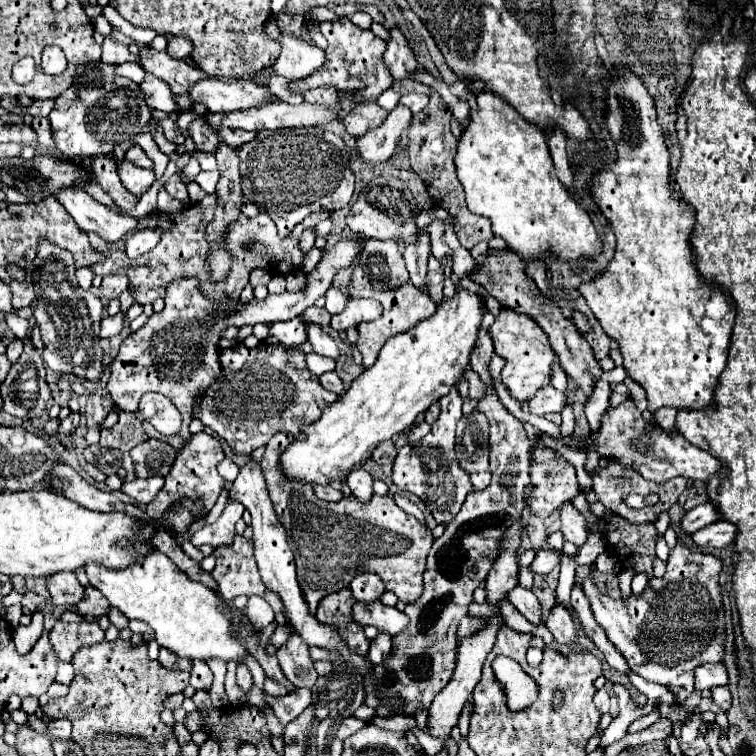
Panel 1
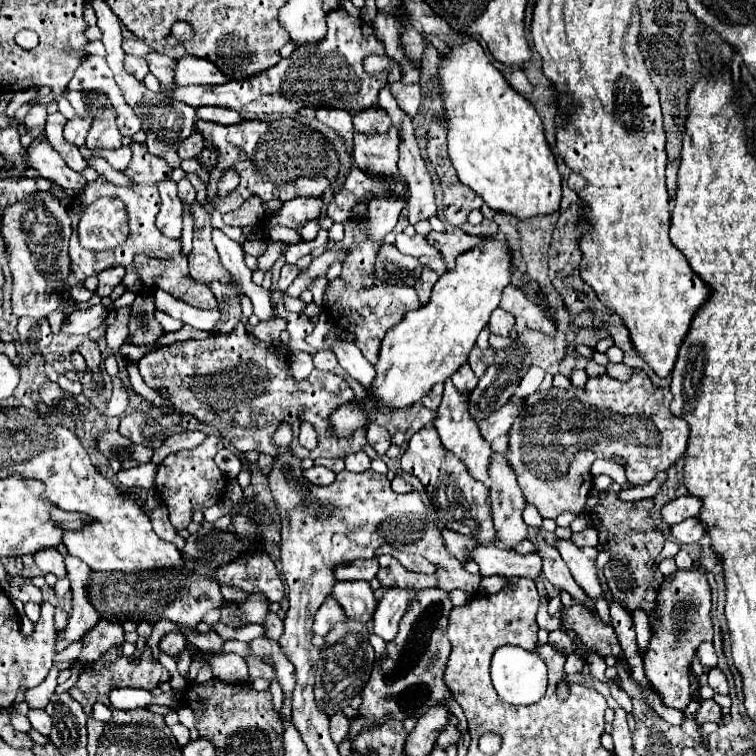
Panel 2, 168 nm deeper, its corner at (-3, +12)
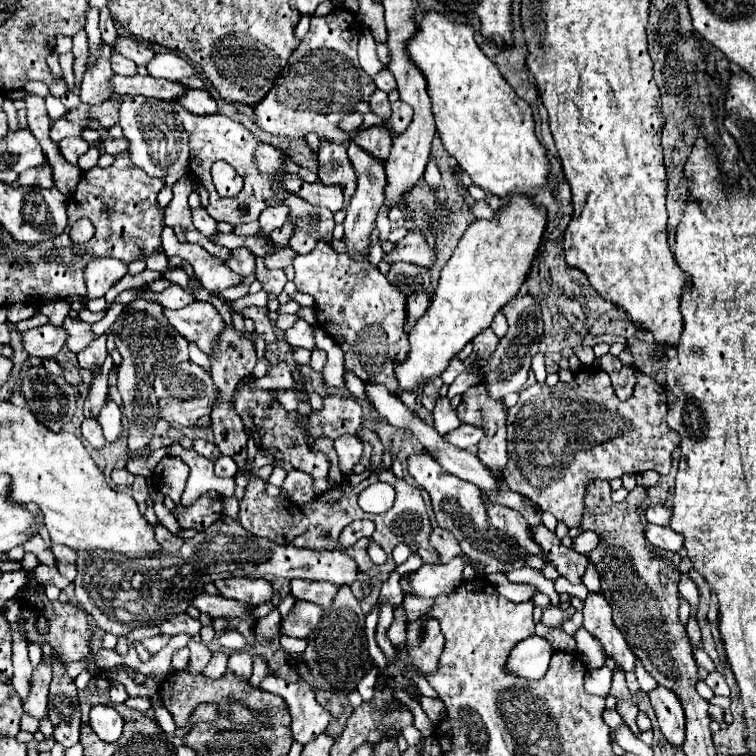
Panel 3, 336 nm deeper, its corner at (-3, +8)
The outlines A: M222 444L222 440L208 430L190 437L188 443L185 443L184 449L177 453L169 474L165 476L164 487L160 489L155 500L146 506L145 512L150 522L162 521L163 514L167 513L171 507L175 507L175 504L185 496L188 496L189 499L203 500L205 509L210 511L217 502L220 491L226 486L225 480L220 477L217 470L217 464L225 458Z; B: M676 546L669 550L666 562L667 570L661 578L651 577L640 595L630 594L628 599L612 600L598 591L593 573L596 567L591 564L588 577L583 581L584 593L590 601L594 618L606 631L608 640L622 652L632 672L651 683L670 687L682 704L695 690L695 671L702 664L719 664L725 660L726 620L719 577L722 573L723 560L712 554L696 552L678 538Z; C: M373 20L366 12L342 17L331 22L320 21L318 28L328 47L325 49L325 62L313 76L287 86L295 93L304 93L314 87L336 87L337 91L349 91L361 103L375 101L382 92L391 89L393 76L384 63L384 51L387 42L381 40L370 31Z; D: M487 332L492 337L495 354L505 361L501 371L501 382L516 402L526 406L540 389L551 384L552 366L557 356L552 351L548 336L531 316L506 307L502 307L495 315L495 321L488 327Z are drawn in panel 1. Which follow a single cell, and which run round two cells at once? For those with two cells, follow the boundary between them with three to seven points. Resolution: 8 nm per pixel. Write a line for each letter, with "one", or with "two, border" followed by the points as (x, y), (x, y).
A: one
B: one
C: two, border (346, 17), (356, 25), (369, 30)
D: one

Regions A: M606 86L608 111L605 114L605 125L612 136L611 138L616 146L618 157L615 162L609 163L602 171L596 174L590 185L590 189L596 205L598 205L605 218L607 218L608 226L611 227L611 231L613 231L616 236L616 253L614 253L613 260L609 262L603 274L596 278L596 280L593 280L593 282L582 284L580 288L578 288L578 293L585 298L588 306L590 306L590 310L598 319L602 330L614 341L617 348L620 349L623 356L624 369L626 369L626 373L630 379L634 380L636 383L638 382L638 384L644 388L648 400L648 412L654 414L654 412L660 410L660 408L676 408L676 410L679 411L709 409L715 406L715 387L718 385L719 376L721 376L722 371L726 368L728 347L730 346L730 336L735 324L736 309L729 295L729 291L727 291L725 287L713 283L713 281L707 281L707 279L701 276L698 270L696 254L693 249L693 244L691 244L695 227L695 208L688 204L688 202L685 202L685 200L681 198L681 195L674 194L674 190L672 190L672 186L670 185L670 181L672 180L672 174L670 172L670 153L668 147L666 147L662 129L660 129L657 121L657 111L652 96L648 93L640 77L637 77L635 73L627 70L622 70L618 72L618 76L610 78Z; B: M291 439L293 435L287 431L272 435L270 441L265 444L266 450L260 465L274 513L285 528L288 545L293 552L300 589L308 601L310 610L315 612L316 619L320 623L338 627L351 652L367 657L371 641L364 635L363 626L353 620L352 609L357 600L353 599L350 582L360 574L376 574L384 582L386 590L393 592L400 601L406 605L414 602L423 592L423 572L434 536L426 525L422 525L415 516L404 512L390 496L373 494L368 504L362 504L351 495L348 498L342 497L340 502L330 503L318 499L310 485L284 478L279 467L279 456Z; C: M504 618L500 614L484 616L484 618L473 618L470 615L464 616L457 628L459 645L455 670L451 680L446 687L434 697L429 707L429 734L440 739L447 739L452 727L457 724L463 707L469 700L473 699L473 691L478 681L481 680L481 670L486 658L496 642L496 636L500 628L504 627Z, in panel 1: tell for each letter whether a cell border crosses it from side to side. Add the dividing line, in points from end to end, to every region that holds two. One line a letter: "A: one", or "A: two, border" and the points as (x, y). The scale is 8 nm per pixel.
A: one
B: two, border (348, 587), (328, 593), (317, 604), (315, 611)
C: two, border (480, 618), (481, 624), (479, 629), (459, 641)

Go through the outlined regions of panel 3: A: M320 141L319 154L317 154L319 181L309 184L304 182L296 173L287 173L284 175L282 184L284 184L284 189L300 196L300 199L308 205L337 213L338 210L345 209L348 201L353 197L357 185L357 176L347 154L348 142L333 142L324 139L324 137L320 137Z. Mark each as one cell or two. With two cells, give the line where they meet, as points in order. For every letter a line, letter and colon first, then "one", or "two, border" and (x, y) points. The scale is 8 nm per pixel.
A: two, border (319, 181), (325, 184), (338, 184), (342, 188), (344, 207)

